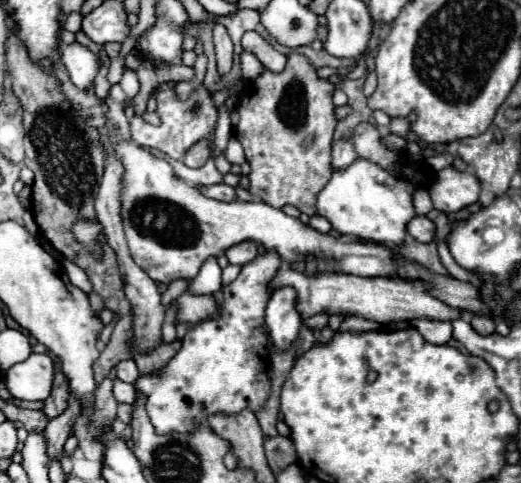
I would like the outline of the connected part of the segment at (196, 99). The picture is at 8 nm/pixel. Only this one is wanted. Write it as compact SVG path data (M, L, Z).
M199 84L187 100L179 100L175 96L175 86L157 88L157 114L161 118L159 126L153 126L149 122L145 122L141 116L133 116L131 118L131 134L133 134L133 142L139 144L139 126L149 126L147 130L147 148L155 148L163 154L167 154L173 160L183 160L185 152L199 140L207 140L209 146L213 148L213 138L215 138L215 128L217 128L217 106L213 102L213 94Z

